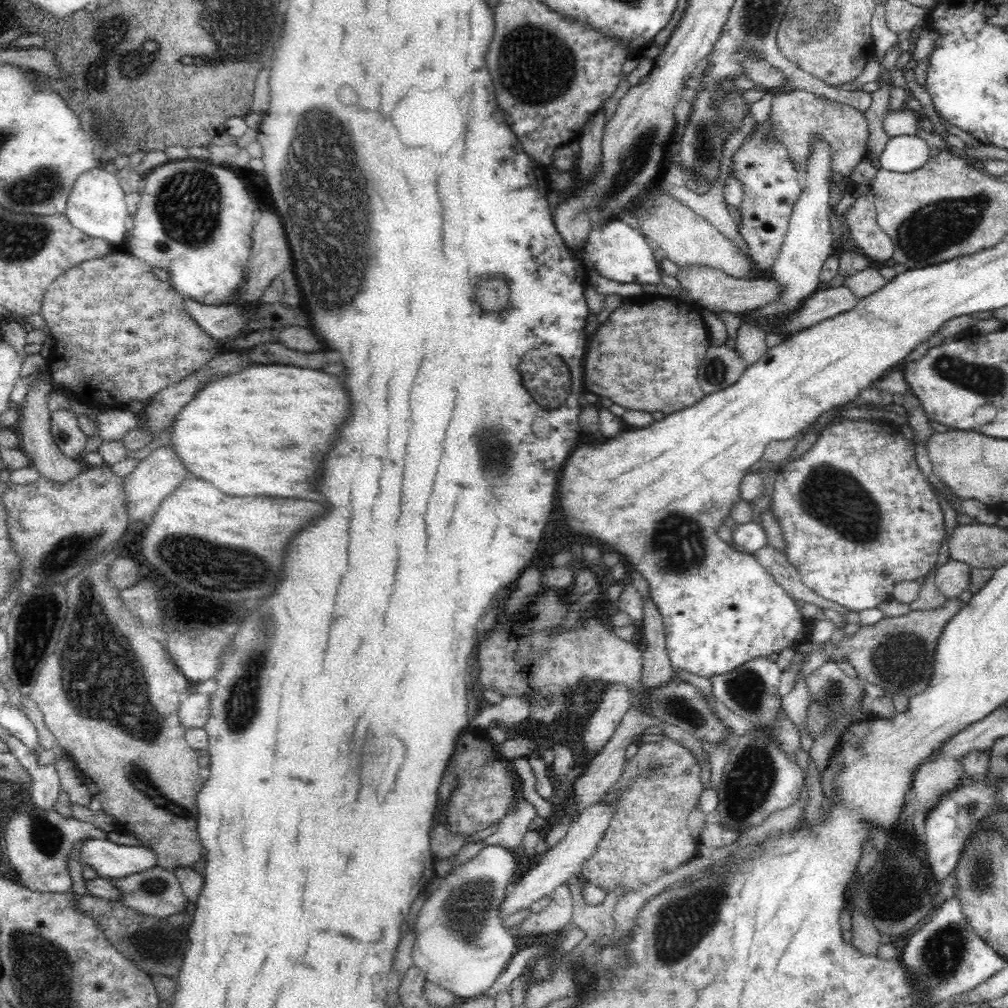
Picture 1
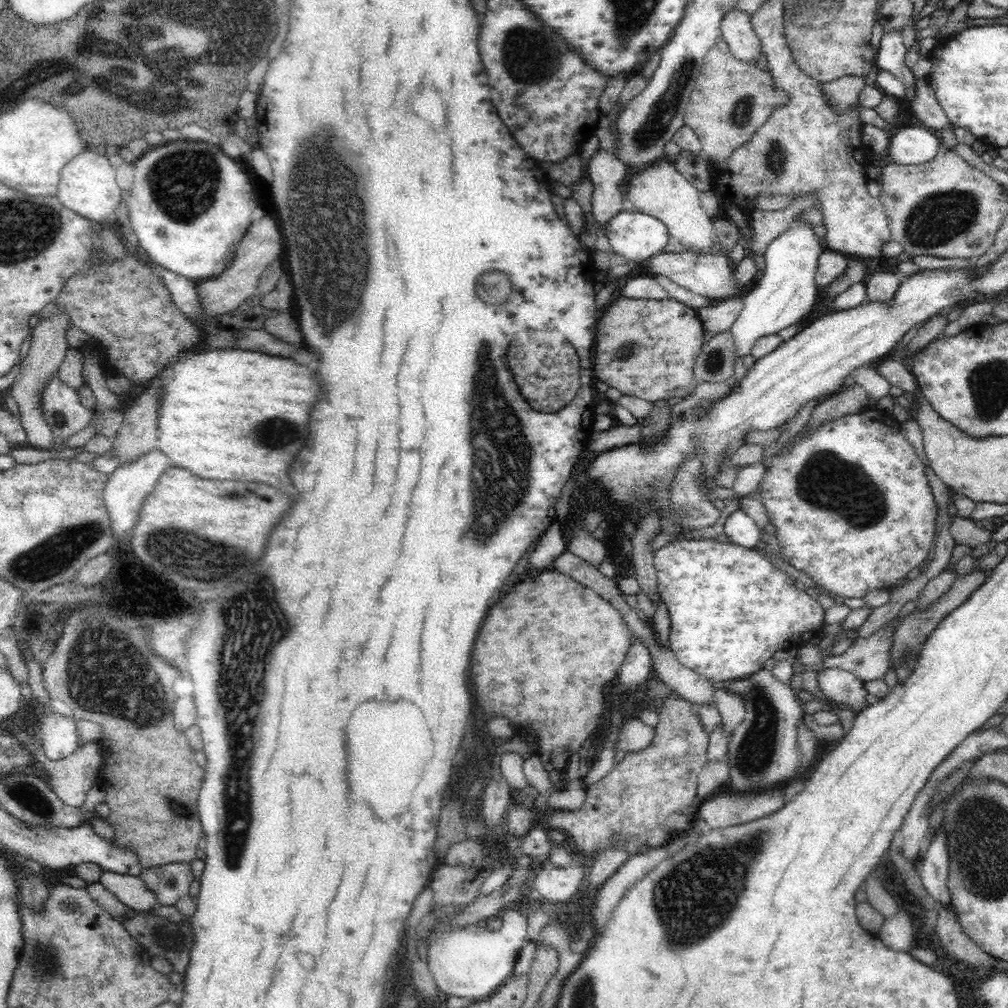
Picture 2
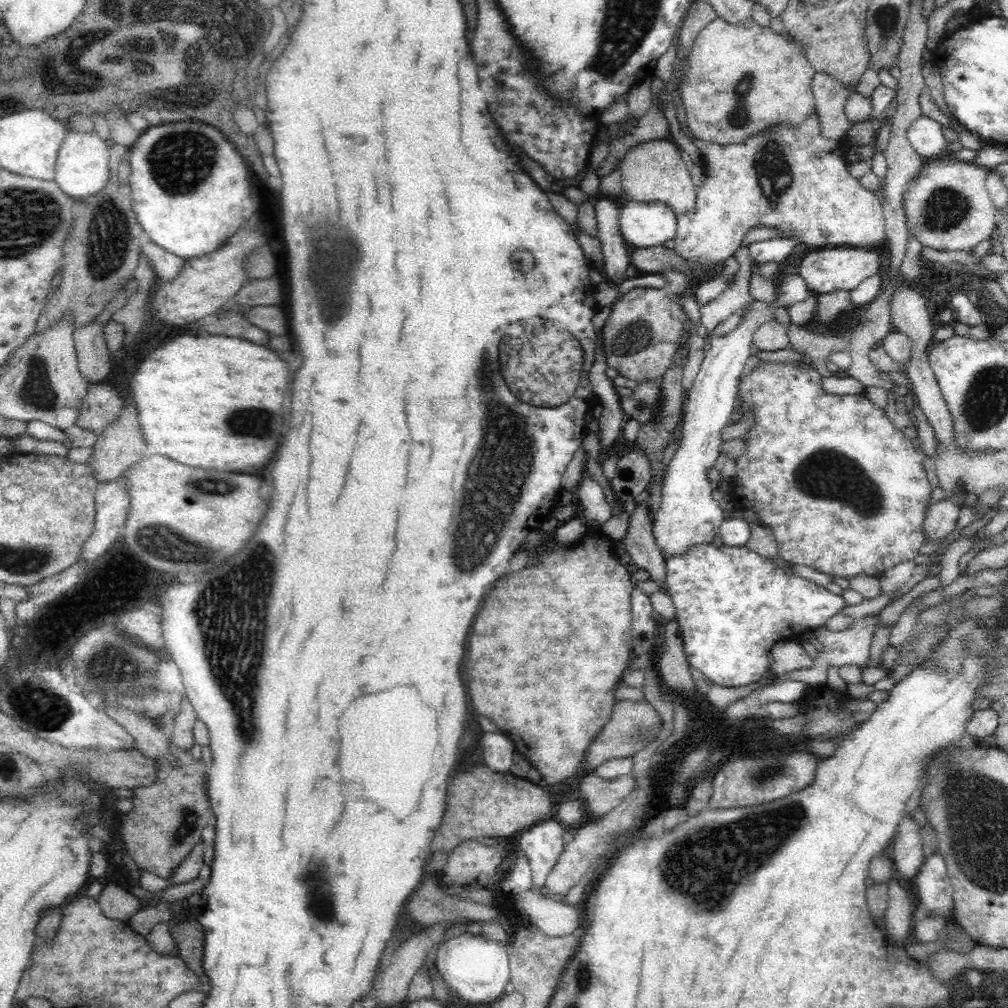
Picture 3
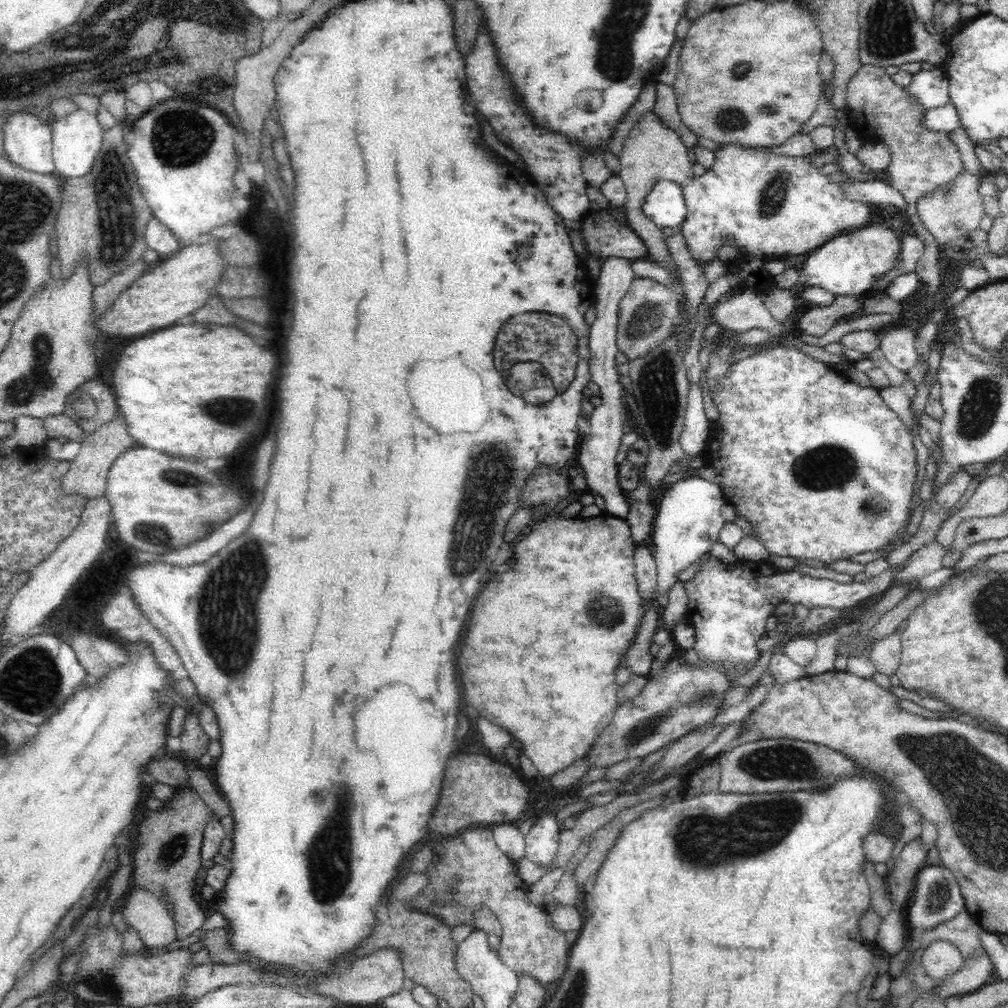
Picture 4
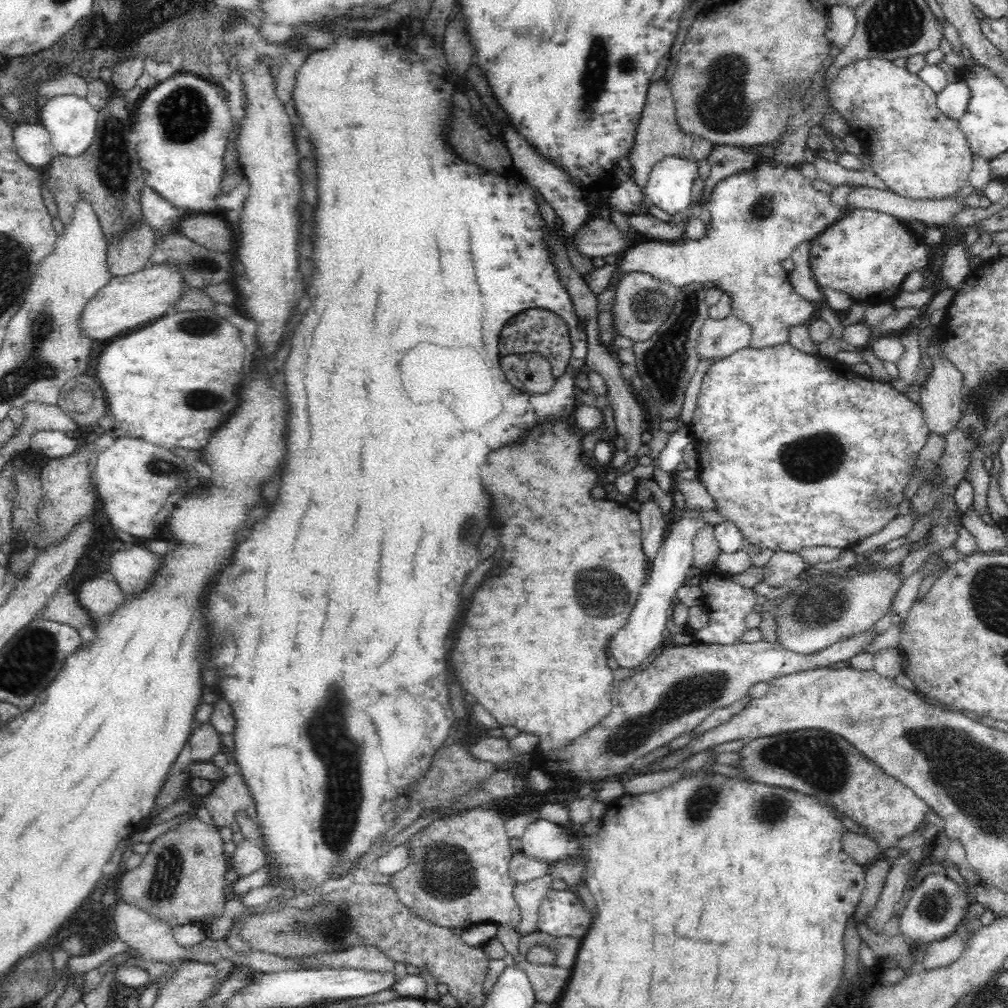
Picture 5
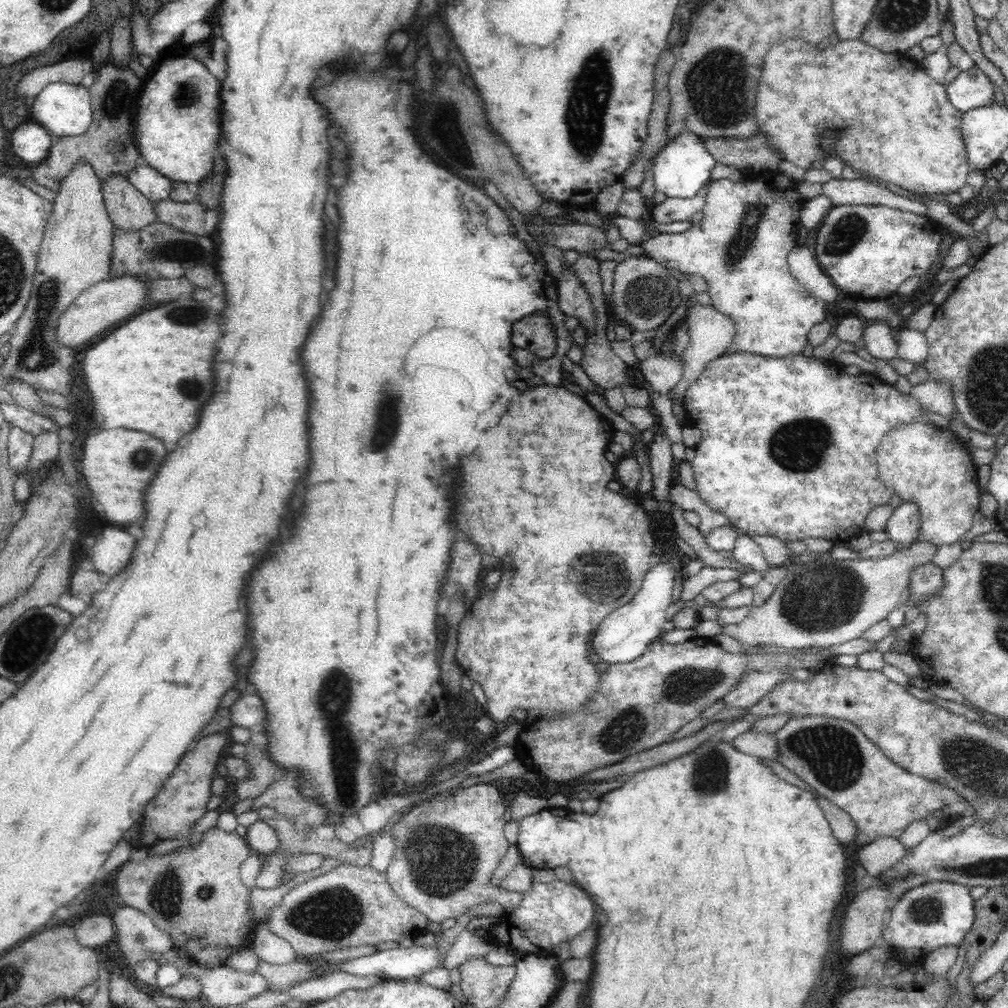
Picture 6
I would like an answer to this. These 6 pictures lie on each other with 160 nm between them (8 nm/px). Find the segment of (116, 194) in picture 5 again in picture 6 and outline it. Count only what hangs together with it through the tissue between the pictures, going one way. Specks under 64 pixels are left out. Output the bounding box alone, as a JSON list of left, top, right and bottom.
[34,64,143,192]

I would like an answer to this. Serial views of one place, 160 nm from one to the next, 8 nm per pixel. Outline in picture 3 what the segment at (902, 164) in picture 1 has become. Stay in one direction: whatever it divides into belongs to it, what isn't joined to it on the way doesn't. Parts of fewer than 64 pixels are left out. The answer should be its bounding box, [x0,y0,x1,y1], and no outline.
[908,116,947,160]

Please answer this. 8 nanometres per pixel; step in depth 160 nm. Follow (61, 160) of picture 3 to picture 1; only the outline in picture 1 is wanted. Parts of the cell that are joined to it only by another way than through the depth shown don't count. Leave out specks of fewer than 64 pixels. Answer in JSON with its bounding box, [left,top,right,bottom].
[66,166,130,250]

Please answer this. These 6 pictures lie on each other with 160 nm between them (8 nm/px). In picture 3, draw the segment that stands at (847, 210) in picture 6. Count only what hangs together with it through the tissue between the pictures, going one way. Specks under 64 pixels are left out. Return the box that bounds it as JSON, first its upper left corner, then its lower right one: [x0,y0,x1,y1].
[800,247,880,295]

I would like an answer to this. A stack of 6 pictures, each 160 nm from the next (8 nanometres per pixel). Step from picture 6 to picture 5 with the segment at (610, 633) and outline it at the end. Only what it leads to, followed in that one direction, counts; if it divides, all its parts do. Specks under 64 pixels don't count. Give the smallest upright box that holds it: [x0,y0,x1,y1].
[608,507,709,669]

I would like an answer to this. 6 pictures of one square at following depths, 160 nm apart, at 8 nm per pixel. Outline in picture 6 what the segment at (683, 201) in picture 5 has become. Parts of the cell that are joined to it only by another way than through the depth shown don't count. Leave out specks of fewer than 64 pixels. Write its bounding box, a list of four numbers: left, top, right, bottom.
[650,131,715,198]

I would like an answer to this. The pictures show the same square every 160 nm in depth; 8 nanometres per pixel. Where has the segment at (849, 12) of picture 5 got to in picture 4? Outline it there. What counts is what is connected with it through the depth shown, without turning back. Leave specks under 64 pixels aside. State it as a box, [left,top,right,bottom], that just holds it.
[841,177,907,211]

